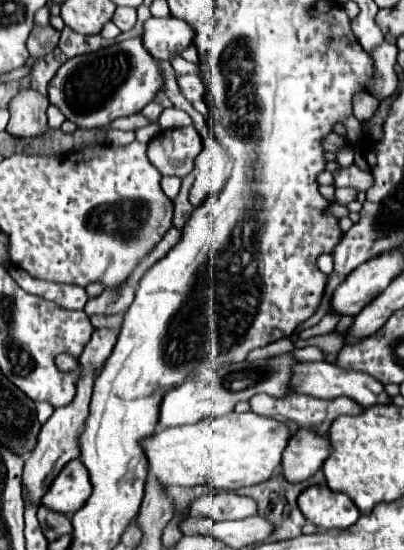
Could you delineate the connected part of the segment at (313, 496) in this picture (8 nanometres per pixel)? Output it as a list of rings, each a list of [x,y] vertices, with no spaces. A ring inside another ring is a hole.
[[[311,485],[311,487],[303,489],[297,501],[299,501],[299,509],[303,511],[303,515],[311,523],[315,523],[319,529],[347,529],[359,519],[359,509],[355,507],[355,503],[351,503],[351,499],[347,495],[335,493],[335,491],[327,489],[325,485]]]

